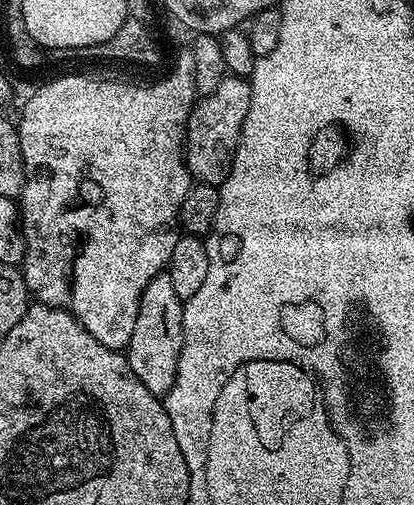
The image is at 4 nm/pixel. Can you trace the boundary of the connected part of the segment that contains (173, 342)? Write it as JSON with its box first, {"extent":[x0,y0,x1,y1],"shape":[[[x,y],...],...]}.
{"extent":[125,273,184,397],"shape":[[[167,273],[155,276],[140,293],[138,316],[128,333],[125,357],[130,369],[143,386],[152,394],[164,397],[172,389],[176,378],[178,359],[184,342],[183,302],[175,294]]]}

